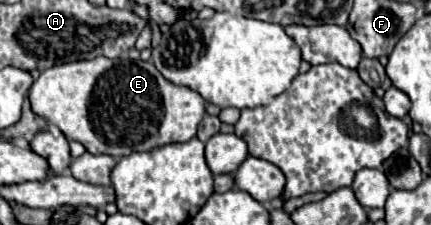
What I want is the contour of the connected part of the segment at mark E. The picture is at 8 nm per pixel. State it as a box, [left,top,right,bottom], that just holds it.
[29,56,205,158]

